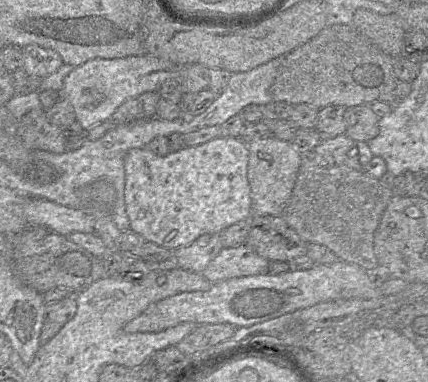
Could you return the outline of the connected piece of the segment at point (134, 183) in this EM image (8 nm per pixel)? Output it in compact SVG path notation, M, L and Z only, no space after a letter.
M218 136L197 146L157 156L147 148L130 149L124 158L125 207L130 231L161 247L175 250L193 243L203 234L221 233L234 223L250 218L252 200L247 178L248 145L235 137Z

